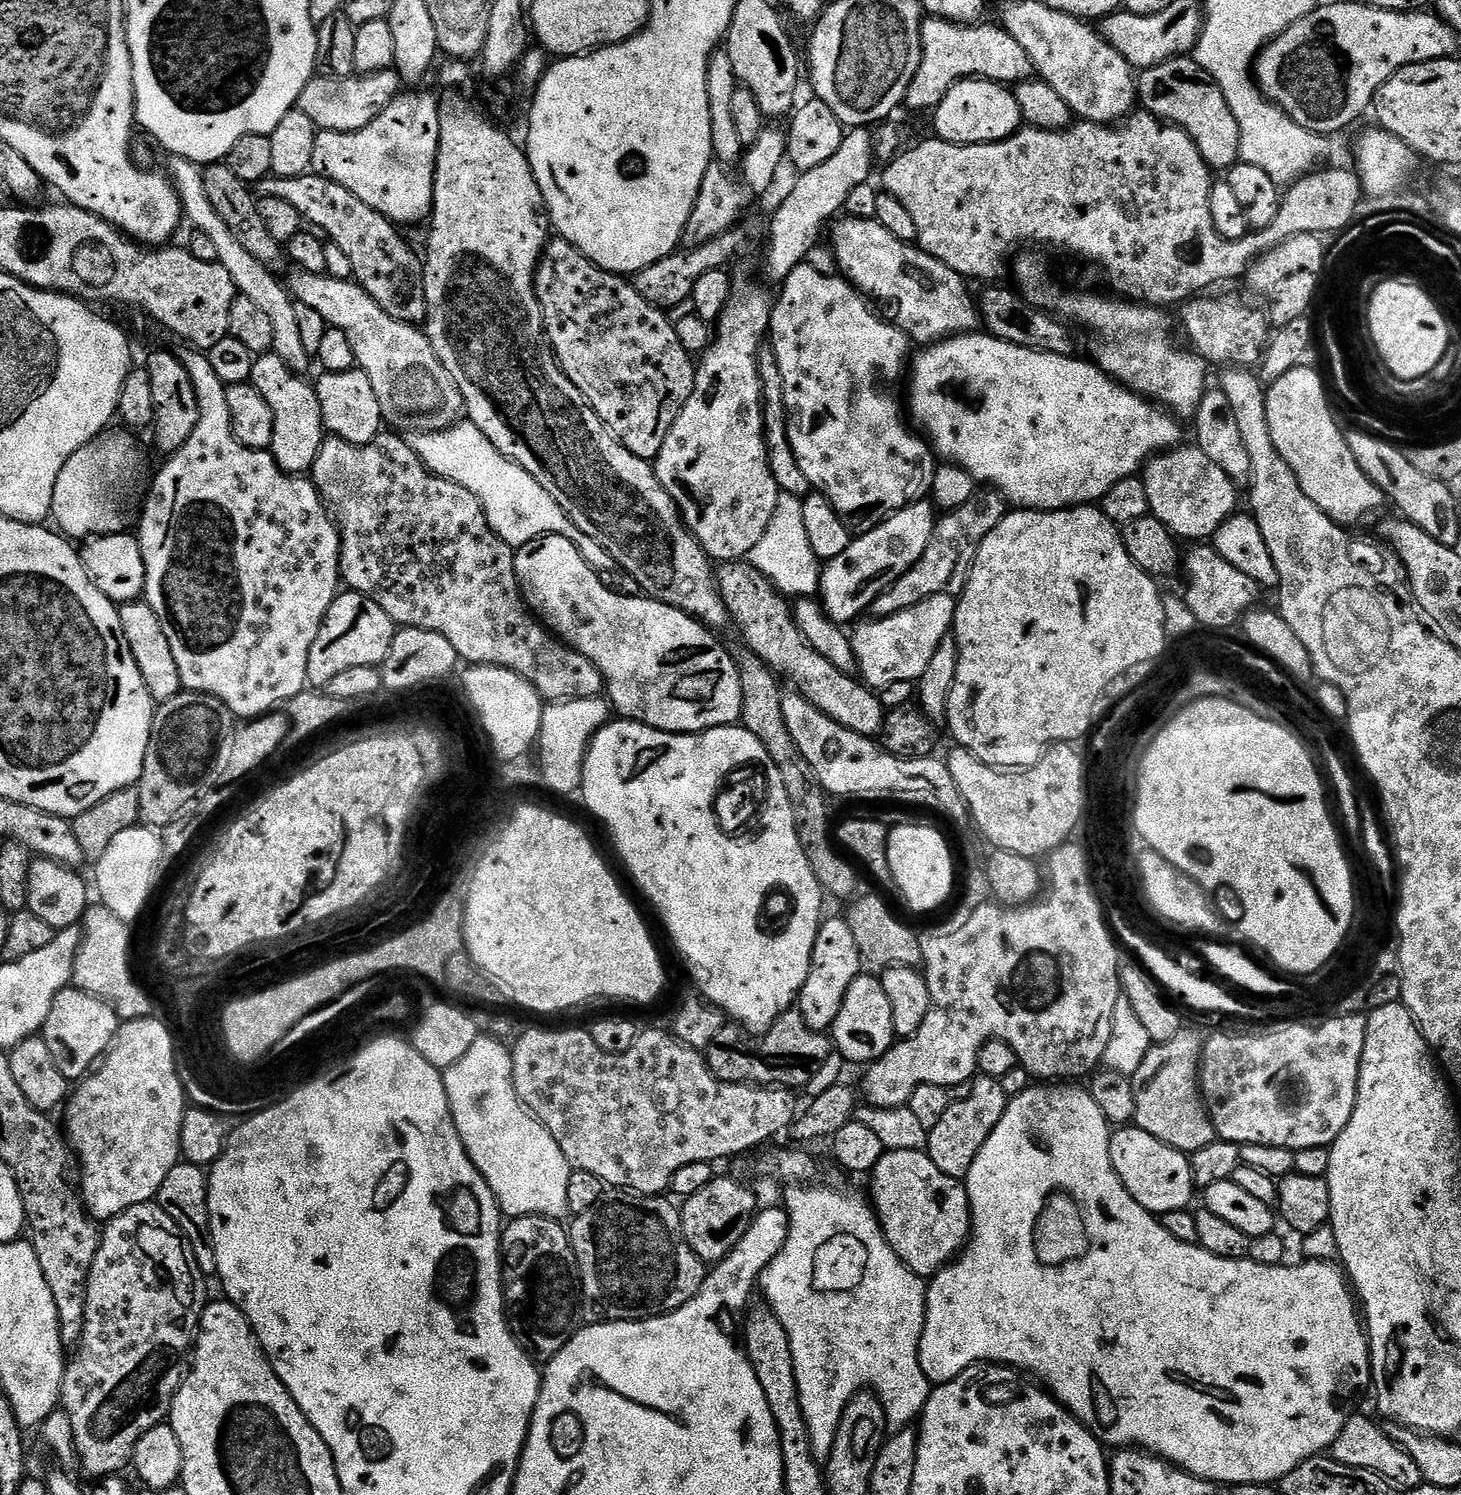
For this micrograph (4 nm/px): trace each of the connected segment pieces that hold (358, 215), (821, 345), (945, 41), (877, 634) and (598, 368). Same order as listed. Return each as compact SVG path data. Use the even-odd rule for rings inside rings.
M305 174L298 177L271 175L268 179L261 180L259 184L255 185L254 192L260 198L282 198L284 202L290 202L290 206L294 206L298 210L298 214L304 217L313 229L324 228L323 235L331 243L342 246L342 250L350 258L355 283L364 288L366 294L370 294L370 298L374 298L374 302L378 302L378 306L382 306L382 310L386 310L386 314L390 314L390 318L417 326L423 325L427 321L428 307L424 289L423 259L418 252L416 256L415 250L400 237L401 229L397 225L387 220L378 210L366 206L366 202L362 202L362 198L350 194L350 190L346 190L346 186L333 180L327 180L325 176L319 174Z
M805 262L782 281L781 288L784 289L780 296L778 292L772 306L770 351L776 356L778 370L782 370L794 458L798 458L798 466L802 466L809 485L822 493L834 510L850 520L852 516L851 523L860 532L869 532L882 518L925 499L934 486L936 453L927 439L910 427L901 401L899 404L890 393L883 392L879 384L879 380L896 380L903 372L905 375L910 360L910 338L901 328L889 324L883 315L875 316L873 305L843 275L826 277Z
M928 16L920 25L922 34L922 62L918 66L918 72L914 74L914 80L910 82L910 88L906 90L906 98L903 107L913 108L916 112L922 112L926 108L934 110L942 102L953 85L965 78L979 78L981 80L992 80L996 84L1015 86L1021 80L1027 80L1033 75L1032 60L1022 50L1022 42L1016 41L1010 33L999 23L984 24L956 24L953 20L943 20L938 16Z
M939 592L898 614L868 618L857 623L850 635L856 655L856 667L863 683L873 690L879 690L894 686L894 682L919 681L920 676L926 674L930 658L934 658L934 650L938 650L938 642L942 642L942 638L953 631L956 602L955 595Z
M559 238L549 239L548 244L544 247L544 252L540 255L540 264L536 268L536 293L538 302L544 308L544 331L548 334L552 352L556 356L557 362L560 363L560 369L566 374L566 378L570 378L570 382L574 382L574 386L578 386L580 393L587 398L588 405L596 411L598 418L602 418L605 426L618 437L622 446L626 446L626 450L630 450L630 454L649 462L655 461L656 455L662 450L662 442L666 442L666 434L670 434L670 426L674 426L682 406L686 406L696 381L697 365L694 363L693 353L687 352L680 345L675 323L671 319L668 321L669 313L663 308L655 308L653 304L646 302L646 298L642 298L642 294L638 294L635 283L631 279L598 267L593 260L586 258L586 254L578 251L571 242Z

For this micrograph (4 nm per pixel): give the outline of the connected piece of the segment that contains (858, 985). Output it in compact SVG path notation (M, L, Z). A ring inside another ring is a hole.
M861 974L850 982L850 990L846 990L846 998L842 1002L842 1010L838 1010L838 1018L832 1023L830 1039L835 1051L844 1056L845 1061L867 1066L873 1060L882 1058L891 1050L898 1037L894 1030L894 1014L890 1010L890 998L882 990L880 976Z

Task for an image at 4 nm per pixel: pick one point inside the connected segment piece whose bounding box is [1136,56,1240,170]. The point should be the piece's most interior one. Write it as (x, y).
(1178, 91)

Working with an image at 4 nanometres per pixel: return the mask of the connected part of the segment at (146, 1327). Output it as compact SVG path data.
M149 1202L130 1206L130 1210L118 1214L114 1219L103 1225L98 1254L94 1254L94 1266L90 1266L90 1278L86 1286L86 1312L80 1343L64 1365L64 1377L60 1391L60 1408L69 1416L73 1430L73 1446L76 1448L76 1459L79 1467L84 1467L85 1474L92 1476L91 1478L123 1473L125 1471L123 1468L127 1469L132 1463L132 1455L136 1449L138 1438L142 1438L142 1434L146 1430L165 1423L169 1419L172 1411L172 1400L180 1389L180 1381L186 1375L186 1361L193 1351L194 1337L200 1327L200 1316L204 1313L206 1307L204 1280L202 1277L196 1276L192 1264L194 1265L194 1257L190 1242L184 1237L183 1230L170 1218L170 1214L166 1214L166 1210L160 1208L159 1203Z

